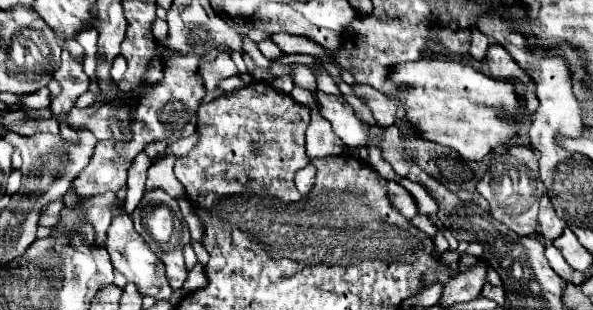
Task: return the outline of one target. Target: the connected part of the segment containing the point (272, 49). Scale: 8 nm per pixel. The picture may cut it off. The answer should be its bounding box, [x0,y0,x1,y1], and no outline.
[258,39,284,61]

